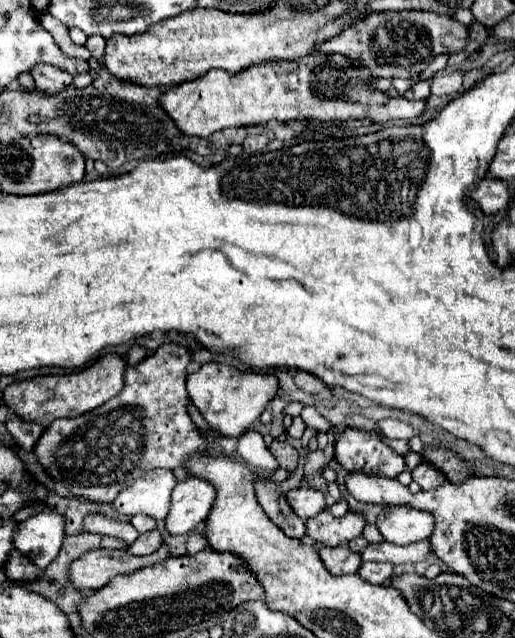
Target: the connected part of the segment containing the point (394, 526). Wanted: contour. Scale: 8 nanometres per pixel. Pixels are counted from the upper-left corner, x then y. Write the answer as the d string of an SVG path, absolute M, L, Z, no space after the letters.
M386 506L376 520L376 526L386 542L412 544L426 540L434 530L434 516L426 510L410 506Z

